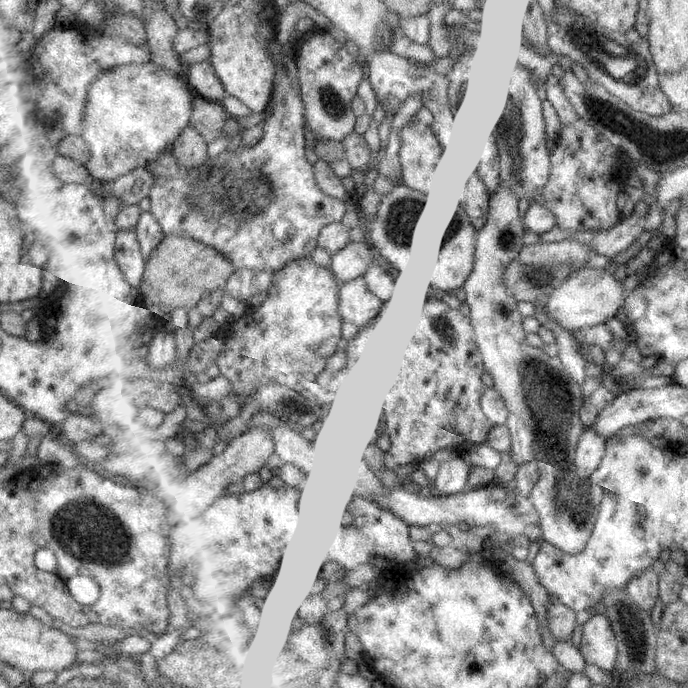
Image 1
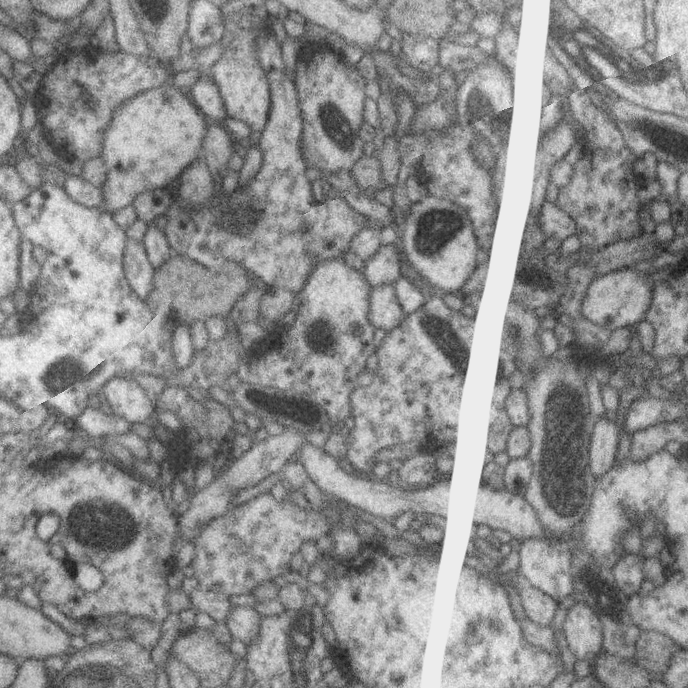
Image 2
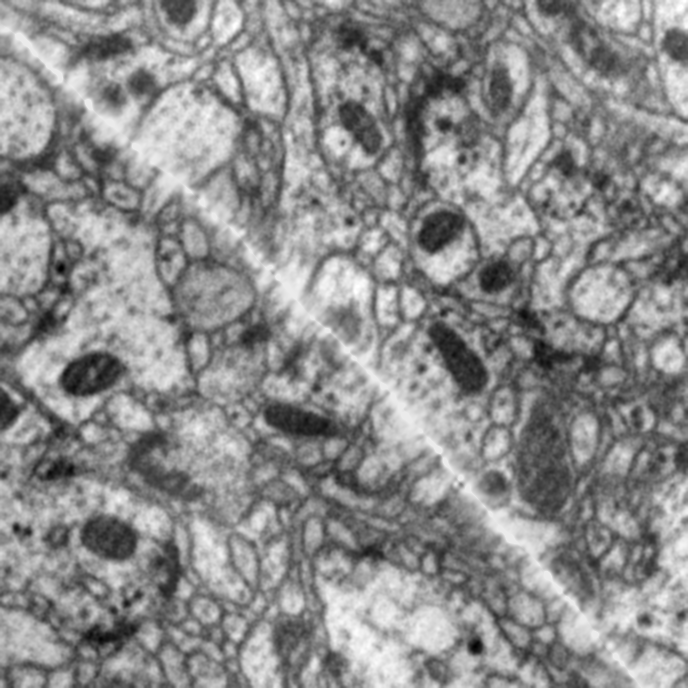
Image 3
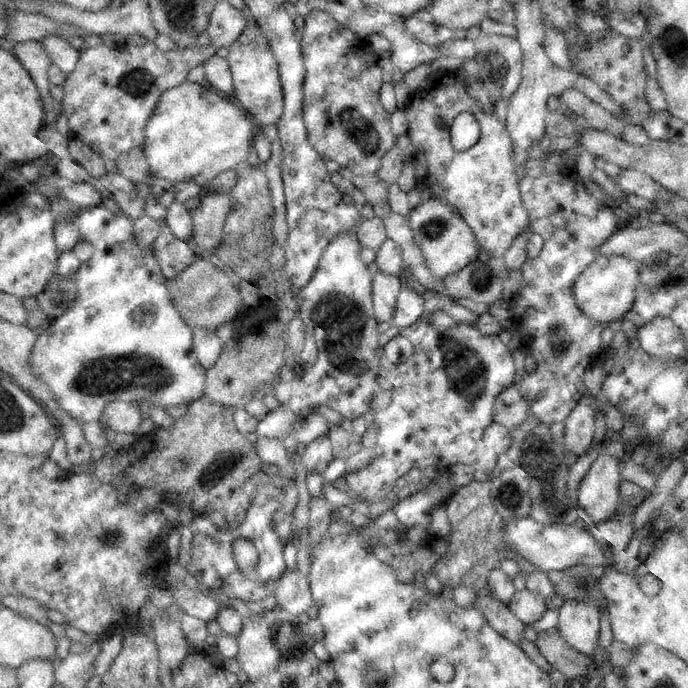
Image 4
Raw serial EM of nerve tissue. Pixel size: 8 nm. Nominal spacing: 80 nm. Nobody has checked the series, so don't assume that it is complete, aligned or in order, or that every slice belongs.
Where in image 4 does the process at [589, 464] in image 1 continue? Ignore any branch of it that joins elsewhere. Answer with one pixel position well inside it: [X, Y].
[580, 425]

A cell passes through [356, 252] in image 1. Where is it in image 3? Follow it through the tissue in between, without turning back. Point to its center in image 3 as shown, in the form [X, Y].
[387, 268]

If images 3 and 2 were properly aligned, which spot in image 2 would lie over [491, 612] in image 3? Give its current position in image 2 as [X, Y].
[501, 602]

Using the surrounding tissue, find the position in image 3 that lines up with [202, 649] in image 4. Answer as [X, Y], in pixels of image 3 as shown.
[199, 648]

